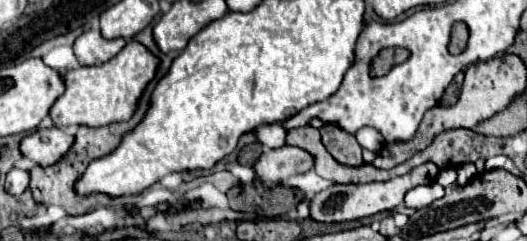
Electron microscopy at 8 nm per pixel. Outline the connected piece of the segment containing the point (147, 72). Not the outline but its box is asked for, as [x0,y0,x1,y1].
[51,41,161,127]

